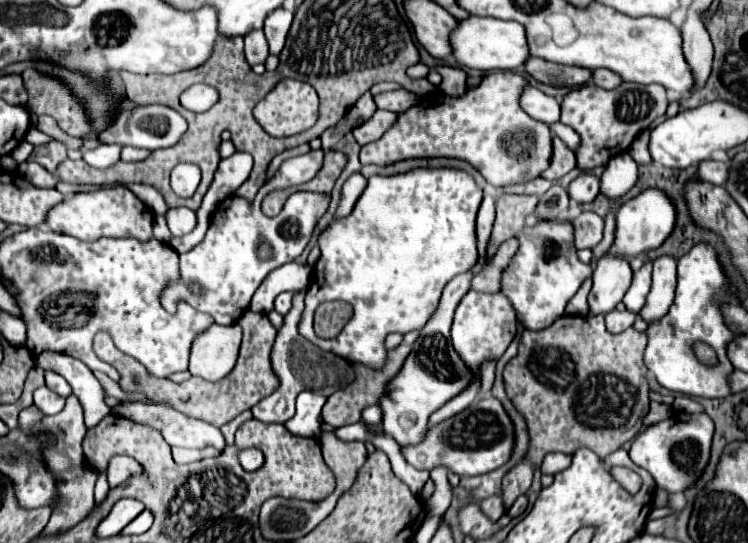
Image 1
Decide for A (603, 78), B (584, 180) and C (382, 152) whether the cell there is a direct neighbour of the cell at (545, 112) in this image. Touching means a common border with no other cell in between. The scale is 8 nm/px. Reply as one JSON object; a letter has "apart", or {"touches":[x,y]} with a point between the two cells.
{"A":"apart","B":"apart","C":{"touches":[527,113]}}

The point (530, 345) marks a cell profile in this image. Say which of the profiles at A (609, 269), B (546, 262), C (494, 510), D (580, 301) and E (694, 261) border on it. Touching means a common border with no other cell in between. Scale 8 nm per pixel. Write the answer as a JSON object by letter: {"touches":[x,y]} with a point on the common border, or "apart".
{"A":{"touches":[597,313]},"B":{"touches":[544,327]},"C":{"touches":[503,502]},"D":{"touches":[577,315]},"E":{"touches":[642,353]}}

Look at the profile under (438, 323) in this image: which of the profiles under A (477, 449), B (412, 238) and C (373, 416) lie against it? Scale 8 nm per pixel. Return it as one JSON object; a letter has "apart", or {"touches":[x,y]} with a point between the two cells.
{"A":{"touches":[420,443]},"B":{"touches":[442,293]},"C":{"touches":[382,413]}}

